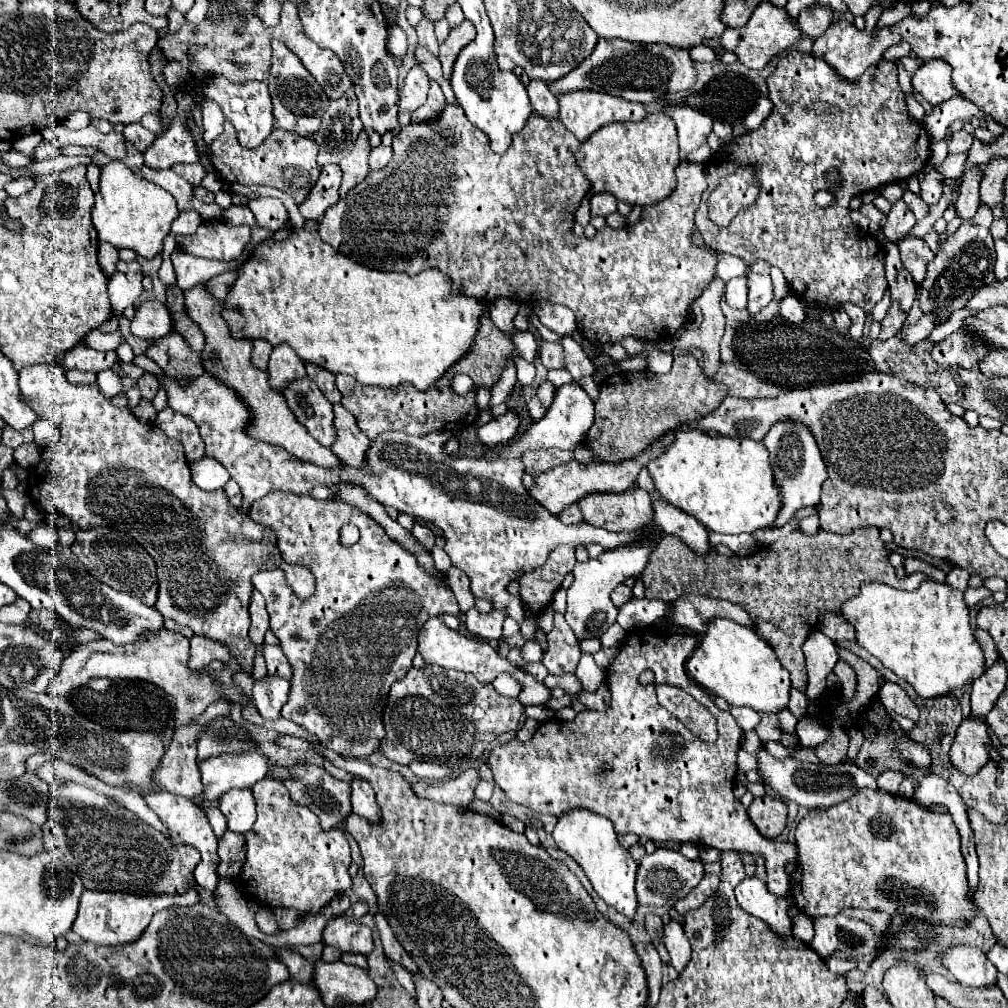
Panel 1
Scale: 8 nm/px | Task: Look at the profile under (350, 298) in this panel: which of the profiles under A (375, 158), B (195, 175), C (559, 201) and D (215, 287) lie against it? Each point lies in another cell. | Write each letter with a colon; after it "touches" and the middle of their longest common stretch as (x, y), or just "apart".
A: apart
B: apart
C: touches (399, 271)
D: touches (229, 287)

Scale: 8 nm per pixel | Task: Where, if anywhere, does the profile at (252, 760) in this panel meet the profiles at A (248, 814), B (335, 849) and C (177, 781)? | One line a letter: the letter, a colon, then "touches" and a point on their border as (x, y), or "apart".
A: touches (234, 788)
B: touches (260, 780)
C: touches (201, 779)

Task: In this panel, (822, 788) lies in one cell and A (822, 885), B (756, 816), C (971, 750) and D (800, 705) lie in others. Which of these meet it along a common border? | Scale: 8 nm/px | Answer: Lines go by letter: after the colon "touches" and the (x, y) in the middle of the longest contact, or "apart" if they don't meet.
A: touches (837, 803)
B: touches (781, 799)
C: apart
D: apart

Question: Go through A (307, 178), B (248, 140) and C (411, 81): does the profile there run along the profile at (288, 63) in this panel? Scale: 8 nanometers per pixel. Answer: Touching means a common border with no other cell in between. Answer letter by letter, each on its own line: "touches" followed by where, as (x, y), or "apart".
A: touches (292, 131)
B: touches (271, 102)
C: apart

